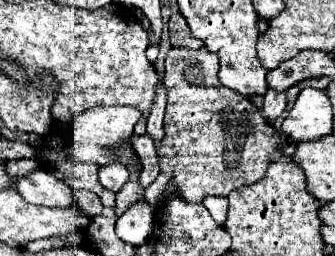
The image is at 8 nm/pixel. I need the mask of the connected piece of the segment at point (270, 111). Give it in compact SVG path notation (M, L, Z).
M267 89L265 101L263 101L263 109L261 109L263 119L271 123L275 117L279 117L279 115L285 111L285 107L287 107L287 97L285 97L285 93L277 93L277 91Z

